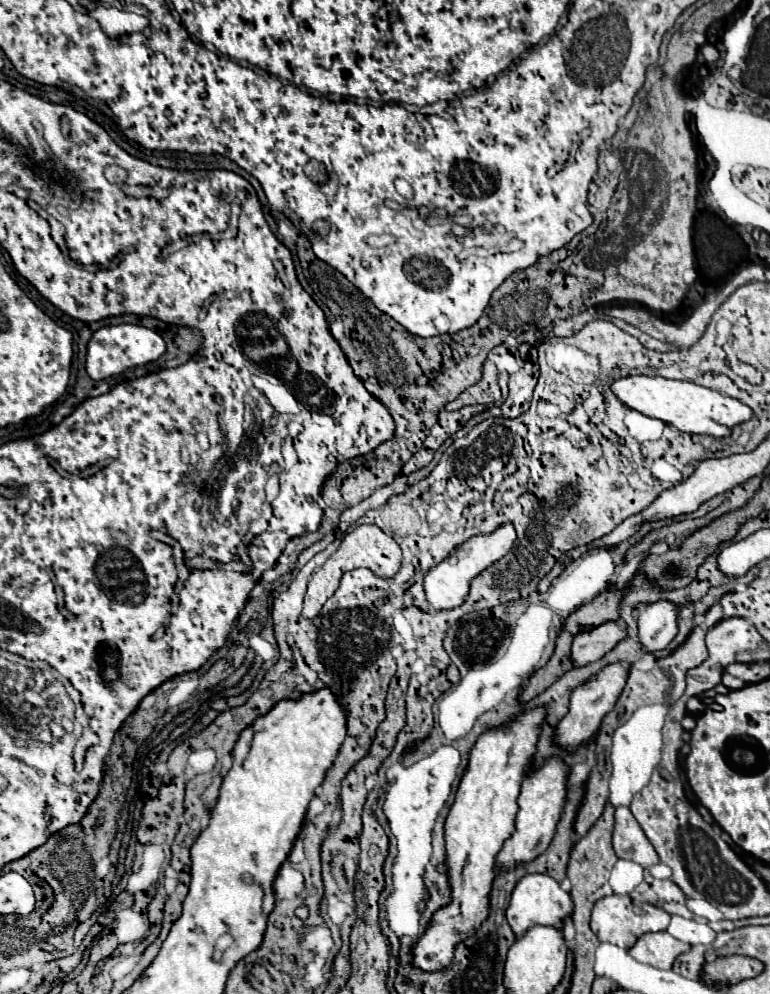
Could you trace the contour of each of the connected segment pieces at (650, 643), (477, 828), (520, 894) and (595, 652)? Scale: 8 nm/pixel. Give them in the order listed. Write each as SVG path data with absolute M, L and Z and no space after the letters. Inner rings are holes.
M666 600L648 604L646 608L640 610L638 614L640 642L648 652L662 650L672 642L672 638L678 632L676 616L678 616L678 606Z
M544 708L524 710L516 722L502 730L484 732L470 752L470 764L460 780L456 800L446 818L446 868L452 888L452 900L432 914L424 934L412 946L410 966L422 972L436 972L450 966L454 950L464 938L476 934L480 922L488 918L488 894L494 882L494 860L504 842L512 836L514 818L518 812L516 796L520 794L522 778L528 772L528 762L536 750Z
M528 874L514 888L510 906L506 908L506 918L512 932L520 938L520 934L526 934L532 926L560 926L562 930L564 918L570 918L572 910L574 910L572 896L566 890L562 890L554 878L546 874Z
M604 622L604 626L596 626L596 630L584 630L584 634L576 634L572 640L572 664L586 666L588 662L600 660L616 642L624 638L624 628L620 622Z

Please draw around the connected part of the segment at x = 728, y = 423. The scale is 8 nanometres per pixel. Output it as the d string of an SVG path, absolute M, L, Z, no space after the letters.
M628 376L616 380L610 388L628 408L642 412L644 416L658 418L690 434L710 434L716 438L728 436L736 424L746 422L752 416L752 410L736 398L728 398L716 390L692 382L668 380L662 376Z

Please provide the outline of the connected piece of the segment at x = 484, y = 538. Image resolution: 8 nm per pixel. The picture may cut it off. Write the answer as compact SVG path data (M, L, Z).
M506 522L502 526L498 526L494 532L490 534L480 534L480 536L472 536L468 542L464 542L462 546L458 546L456 550L452 550L444 562L432 566L426 576L424 576L424 590L426 590L426 598L430 602L432 608L442 610L442 608L456 608L464 602L466 594L468 594L468 584L474 576L478 576L484 568L488 568L490 564L494 564L496 560L500 560L514 544L516 540L516 530L512 522Z

